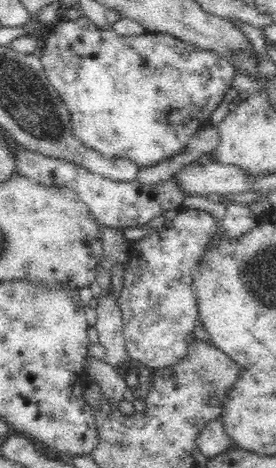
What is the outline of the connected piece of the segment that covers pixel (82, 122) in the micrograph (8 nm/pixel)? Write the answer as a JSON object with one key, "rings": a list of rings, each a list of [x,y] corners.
{"rings":[[[85,16],[58,20],[44,34],[38,54],[49,82],[68,108],[71,131],[77,141],[107,159],[131,159],[141,168],[181,153],[191,136],[210,123],[212,113],[225,99],[238,74],[231,63],[213,51],[200,50],[171,35],[146,32],[124,37],[112,29],[100,28]]]}

